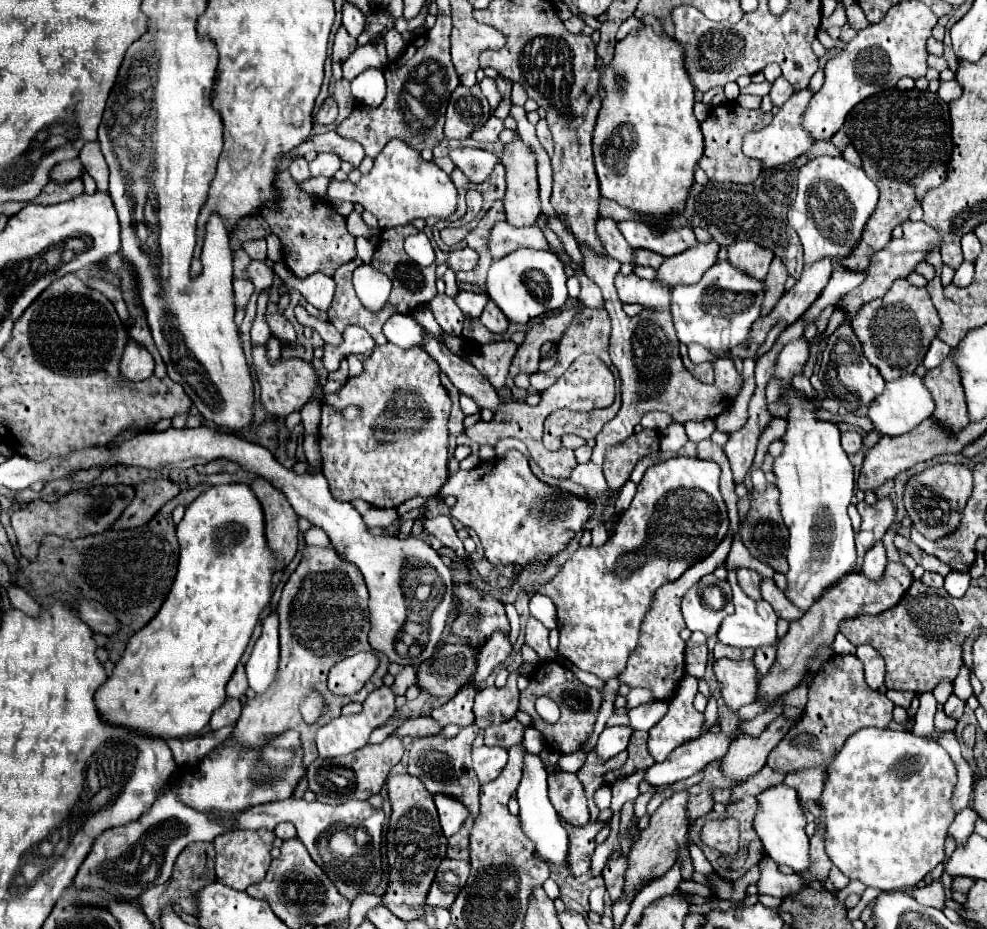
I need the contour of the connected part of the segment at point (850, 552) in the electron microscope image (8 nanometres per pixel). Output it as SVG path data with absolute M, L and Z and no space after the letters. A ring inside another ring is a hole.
M789 386L787 390L783 390L781 402L787 404L789 412L785 418L787 430L781 436L781 440L785 440L785 446L783 446L781 456L775 458L775 462L773 462L773 474L775 474L775 486L779 490L779 510L781 510L781 516L787 524L787 528L789 528L787 598L805 612L807 608L811 608L811 604L815 604L821 598L823 590L829 584L833 584L835 580L839 580L841 576L845 576L857 560L855 542L853 542L853 528L851 528L851 520L847 516L847 506L851 504L853 486L855 486L853 484L853 464L851 464L849 456L845 454L845 450L841 448L839 428L831 422L819 420L817 418L819 408L809 398L799 398L797 388ZM817 520L831 520L831 526L825 528L825 526L817 524Z

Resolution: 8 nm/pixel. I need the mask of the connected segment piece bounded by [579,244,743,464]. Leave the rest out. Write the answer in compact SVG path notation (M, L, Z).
M589 246L579 248L583 254L585 274L589 280L593 280L603 294L603 308L607 310L613 330L611 330L611 342L609 342L609 356L613 366L619 370L621 378L621 408L613 420L609 420L601 432L597 434L597 446L593 448L593 462L603 464L603 454L607 448L611 448L617 442L623 442L635 432L635 426L641 422L641 418L647 412L667 412L675 422L685 424L687 420L707 420L717 418L737 396L739 386L743 384L739 380L729 380L729 386L719 386L719 392L713 386L701 384L695 380L687 368L681 362L679 356L679 340L675 336L675 328L671 322L671 312L667 310L651 310L643 308L637 318L629 318L623 308L621 300L615 296L615 274L619 272L621 262L593 252Z

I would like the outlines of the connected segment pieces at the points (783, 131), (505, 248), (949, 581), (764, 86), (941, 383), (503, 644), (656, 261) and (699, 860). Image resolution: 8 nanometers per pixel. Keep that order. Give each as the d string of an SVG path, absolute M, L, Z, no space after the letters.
M799 90L795 92L785 106L779 110L779 114L775 114L773 122L769 126L765 126L763 130L755 130L749 132L743 140L743 154L749 158L755 158L763 164L763 168L775 168L779 164L787 164L791 160L795 160L797 156L801 156L803 152L807 152L813 146L813 140L807 136L807 132L803 132L803 128L799 128L799 120L803 118L803 112L811 100L811 92L809 90Z
M499 222L491 228L489 236L489 254L491 260L499 260L517 248L535 248L535 250L547 250L549 242L545 240L543 232L539 228L515 228L507 222Z
M949 572L945 576L945 590L953 596L953 598L961 598L969 588L969 574L965 572Z
M766 80L763 83L751 83L745 88L740 89L740 93L752 94L763 97L769 93L771 86L772 84Z
M947 358L943 364L927 372L923 384L927 386L927 390L935 400L935 410L931 414L931 420L935 420L939 426L955 434L963 430L969 424L969 420L967 420L963 386L959 384L959 374L955 364Z
M499 632L483 644L483 648L479 650L479 656L477 656L479 658L477 660L477 672L475 672L475 678L473 678L477 690L489 678L489 674L509 658L509 654L511 654L509 636L501 636Z
M639 248L639 250L633 250L633 260L635 260L635 264L639 264L639 266L659 268L659 264L661 264L665 258L659 256L659 254L655 254L655 252L651 252L651 250Z
M692 844L689 850L695 871L707 876L712 874L717 875L699 847Z

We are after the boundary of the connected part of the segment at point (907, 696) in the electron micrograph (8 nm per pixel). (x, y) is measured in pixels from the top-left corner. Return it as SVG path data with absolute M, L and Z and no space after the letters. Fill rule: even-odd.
M888 689L886 696L895 704L901 707L909 707L915 693L913 691L902 691L895 689Z

